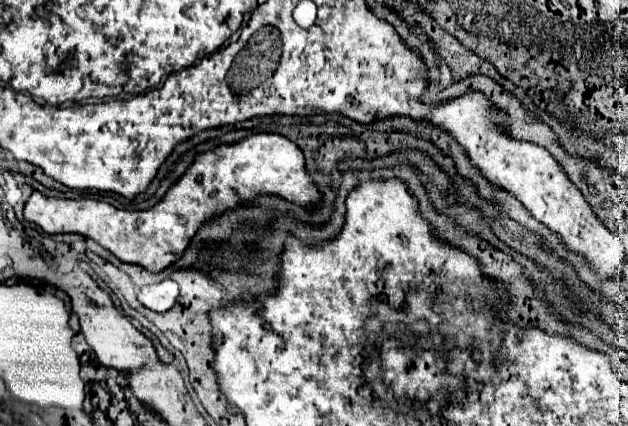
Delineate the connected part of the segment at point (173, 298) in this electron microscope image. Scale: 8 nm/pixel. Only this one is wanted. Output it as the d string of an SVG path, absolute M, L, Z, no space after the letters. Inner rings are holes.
M165 279L157 285L143 287L137 299L141 301L141 305L145 305L151 311L167 313L179 299L179 285L171 279Z

